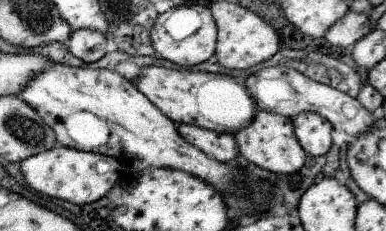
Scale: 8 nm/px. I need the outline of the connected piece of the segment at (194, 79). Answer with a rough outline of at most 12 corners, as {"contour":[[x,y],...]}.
{"contour":[[153,65],[134,86],[176,125],[235,135],[256,112],[243,83]]}

